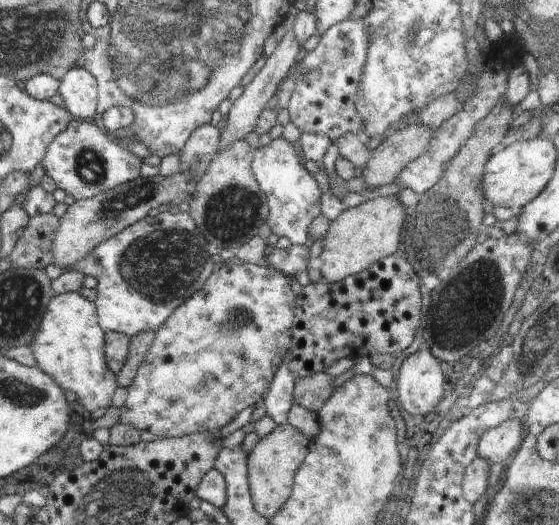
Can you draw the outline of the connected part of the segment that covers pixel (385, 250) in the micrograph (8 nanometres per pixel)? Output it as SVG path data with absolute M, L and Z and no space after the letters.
M396 196L365 200L358 206L347 208L338 218L329 221L328 234L323 240L319 271L329 283L337 283L350 275L366 270L385 256L394 254L402 242L402 224L410 212Z

